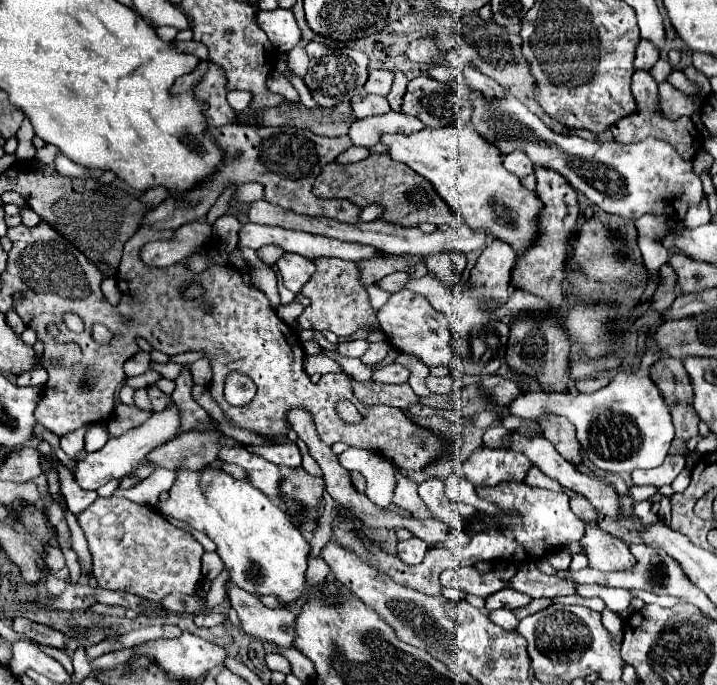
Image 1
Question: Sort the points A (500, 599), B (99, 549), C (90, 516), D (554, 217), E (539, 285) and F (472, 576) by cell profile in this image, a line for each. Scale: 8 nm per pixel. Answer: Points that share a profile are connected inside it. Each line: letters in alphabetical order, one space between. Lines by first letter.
A
B C
D E
F

